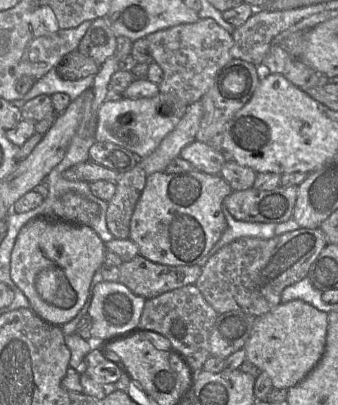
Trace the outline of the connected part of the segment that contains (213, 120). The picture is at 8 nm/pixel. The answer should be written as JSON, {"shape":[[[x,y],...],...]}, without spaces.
{"shape":[[[225,64],[218,71],[213,85],[200,99],[203,116],[196,133],[196,140],[217,151],[222,151],[225,125],[250,100],[254,92],[248,90],[246,95],[238,98],[224,97],[221,93],[221,81],[223,76],[225,78],[230,71],[234,70],[234,66],[224,72],[227,68]]]}

